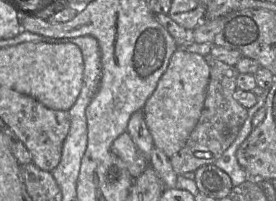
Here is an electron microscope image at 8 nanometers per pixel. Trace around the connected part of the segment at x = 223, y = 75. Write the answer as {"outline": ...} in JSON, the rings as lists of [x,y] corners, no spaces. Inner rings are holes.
{"outline":[[[211,54],[204,56],[204,59],[210,68],[210,78],[200,118],[185,145],[169,158],[177,175],[194,173],[206,164],[213,165],[236,139],[248,116],[248,109],[234,98],[236,80],[240,74],[237,68],[216,59]]]}

